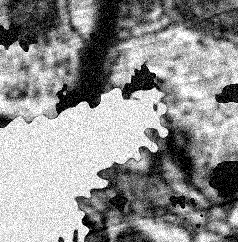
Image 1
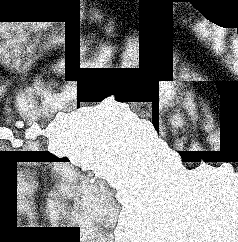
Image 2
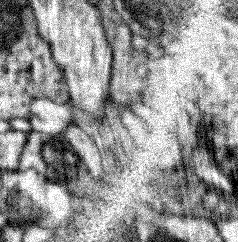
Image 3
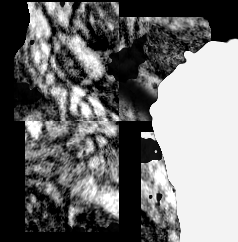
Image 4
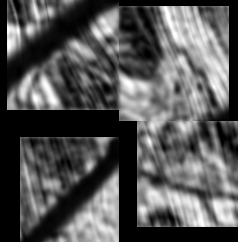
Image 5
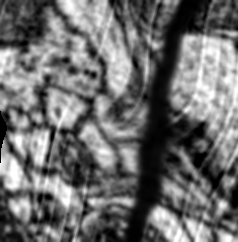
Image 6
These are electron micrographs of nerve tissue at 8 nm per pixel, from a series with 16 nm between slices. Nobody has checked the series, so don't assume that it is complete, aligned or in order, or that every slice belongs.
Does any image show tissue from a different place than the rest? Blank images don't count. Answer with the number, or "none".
2

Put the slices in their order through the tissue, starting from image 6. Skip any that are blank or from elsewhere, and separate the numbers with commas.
6, 5, 4, 3, 1

